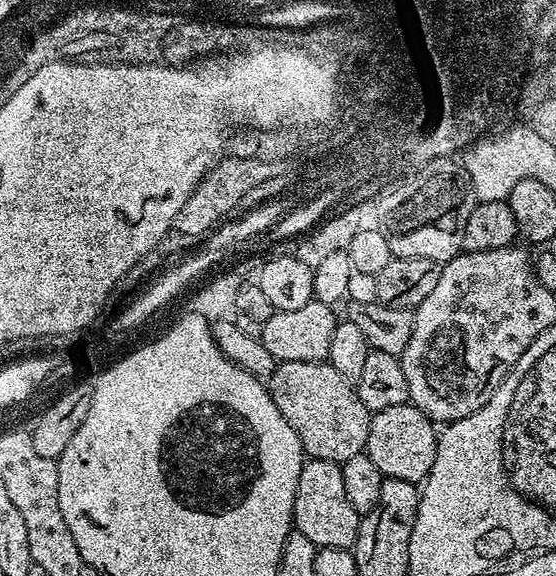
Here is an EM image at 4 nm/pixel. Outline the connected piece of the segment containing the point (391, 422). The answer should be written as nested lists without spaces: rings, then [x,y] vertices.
[[[411,403],[387,406],[387,410],[370,415],[365,451],[369,453],[371,462],[379,466],[382,476],[403,478],[403,482],[420,485],[429,476],[431,466],[435,466],[439,432],[433,428],[436,428],[434,421]]]

